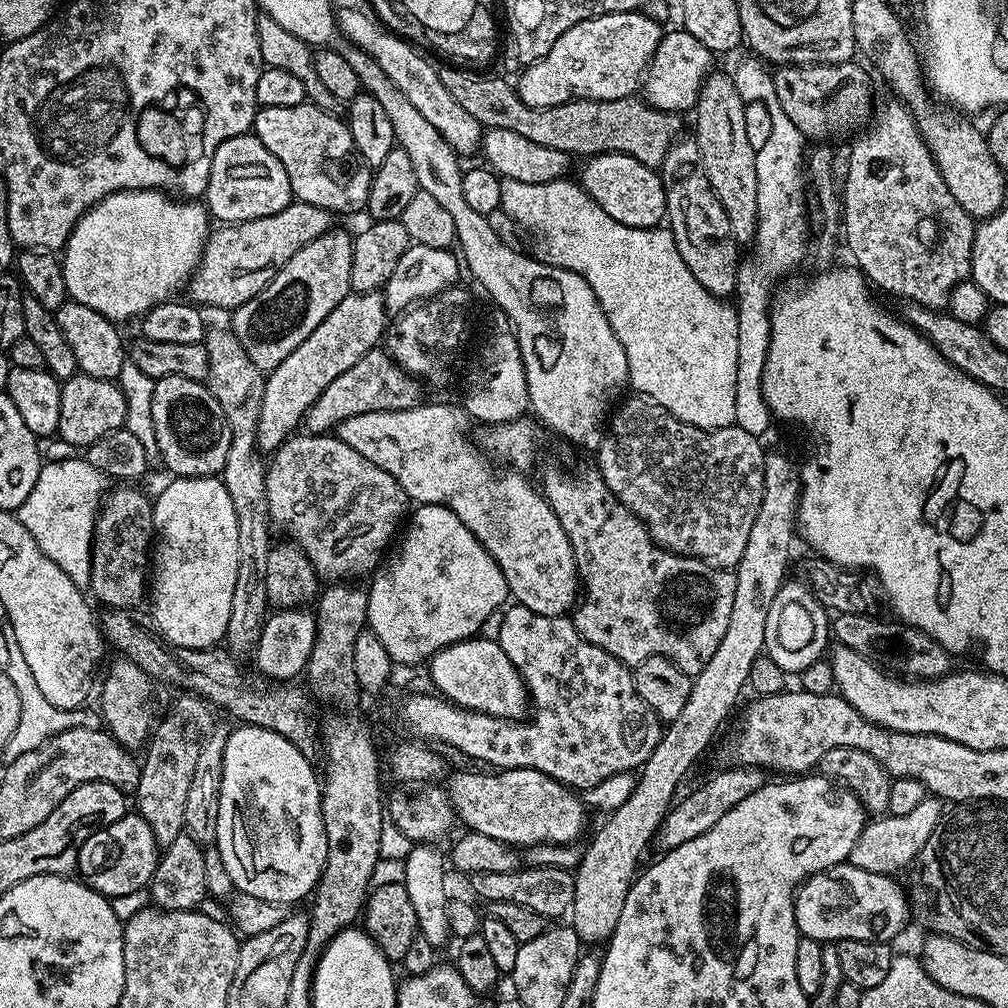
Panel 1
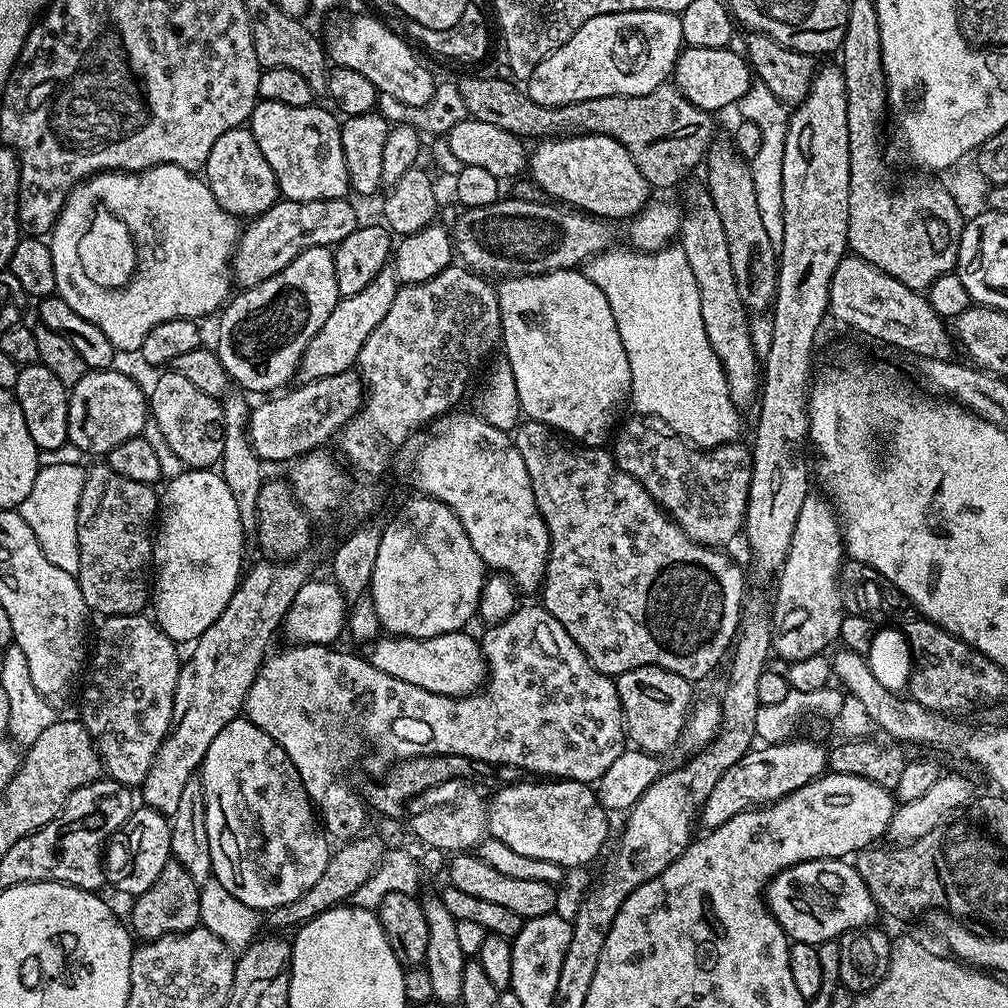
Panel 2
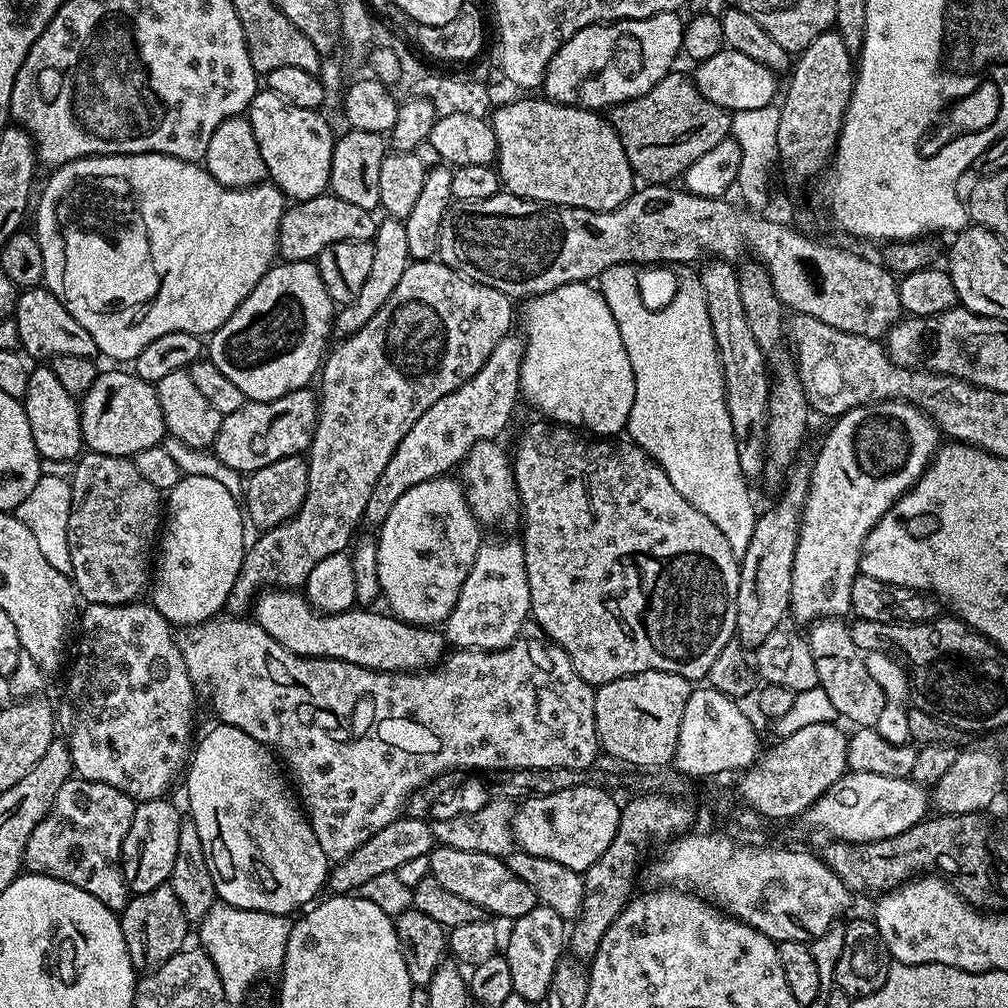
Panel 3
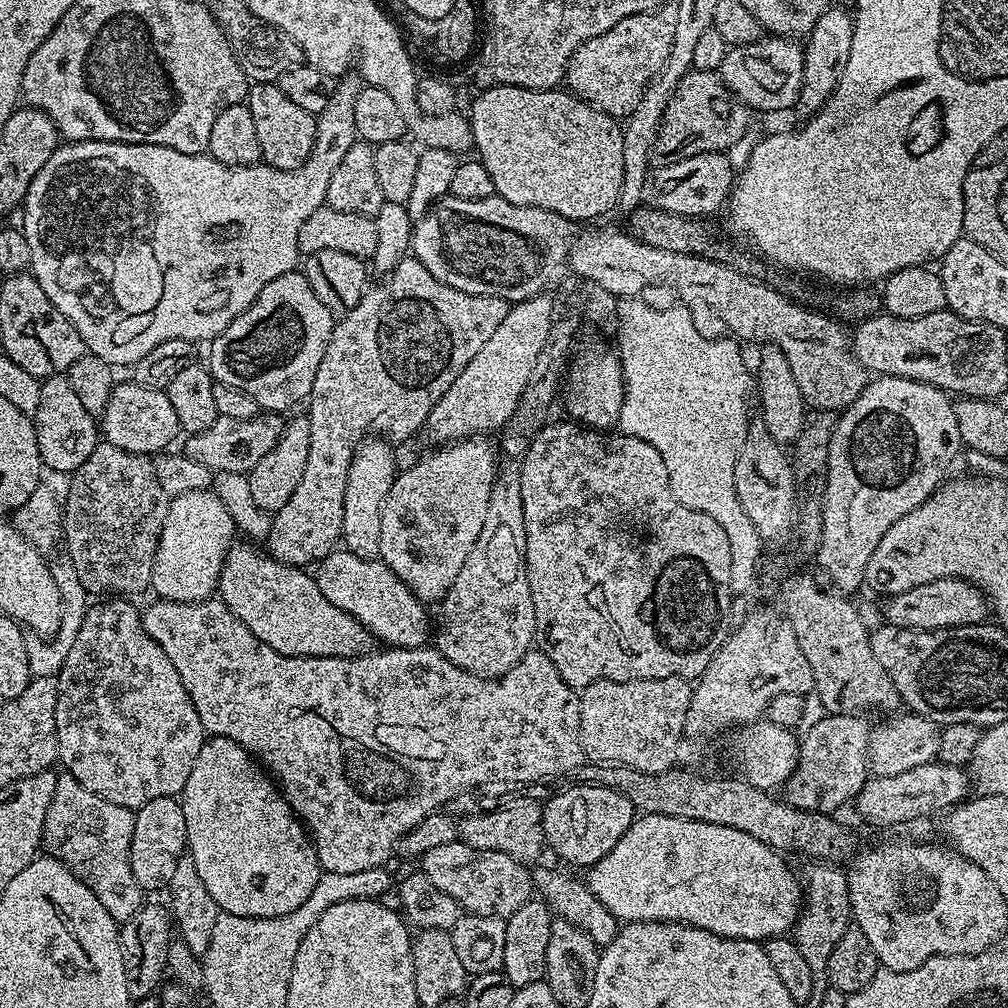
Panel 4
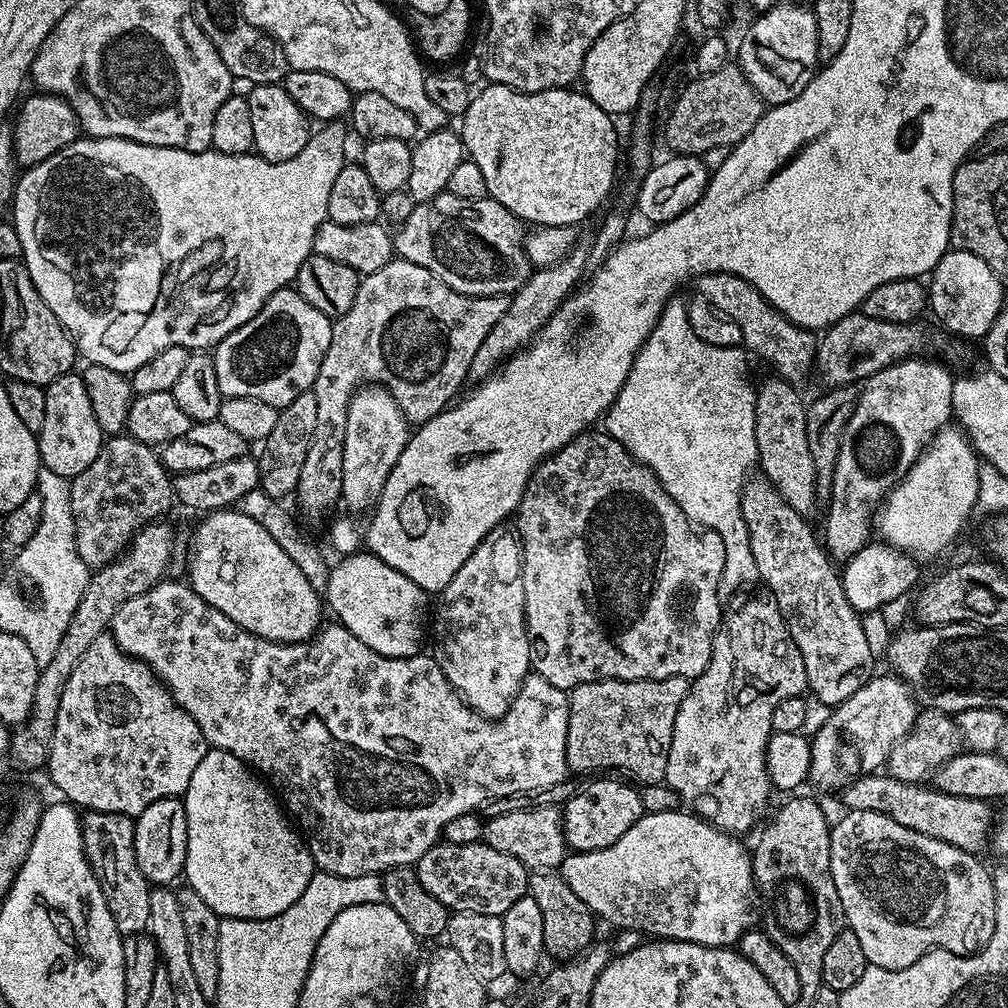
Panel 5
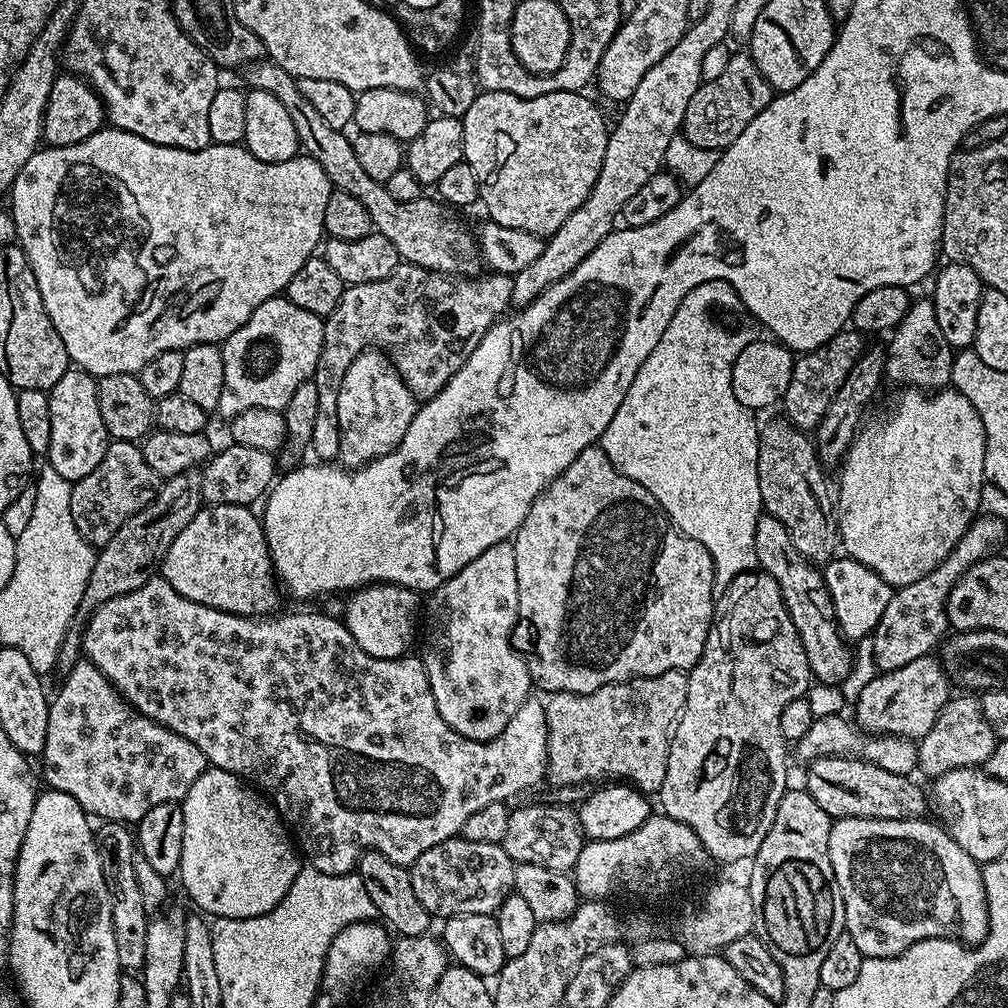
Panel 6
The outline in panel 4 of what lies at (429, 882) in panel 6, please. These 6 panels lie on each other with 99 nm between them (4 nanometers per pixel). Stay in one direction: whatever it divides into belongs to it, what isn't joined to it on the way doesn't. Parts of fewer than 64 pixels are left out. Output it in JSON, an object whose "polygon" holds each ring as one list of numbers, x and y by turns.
{"polygon":[[460,838,426,853,422,870,435,888,450,894,465,913,473,916,493,916,505,921,534,896,532,874,525,865,498,850,475,849]]}

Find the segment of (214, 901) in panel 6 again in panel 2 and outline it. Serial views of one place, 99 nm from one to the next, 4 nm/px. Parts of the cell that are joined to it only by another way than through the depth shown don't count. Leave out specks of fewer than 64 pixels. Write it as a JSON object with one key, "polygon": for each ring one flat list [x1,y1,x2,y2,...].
{"polygon":[[247,722,222,726,218,738,214,738,210,750,206,750,198,779,204,785,212,876,222,882,238,902,246,902,246,906,257,910,277,908,294,902,294,898,318,882,330,855,329,837,318,827,317,813,294,762,290,762,286,750,282,750,266,730,258,730,258,726]]}

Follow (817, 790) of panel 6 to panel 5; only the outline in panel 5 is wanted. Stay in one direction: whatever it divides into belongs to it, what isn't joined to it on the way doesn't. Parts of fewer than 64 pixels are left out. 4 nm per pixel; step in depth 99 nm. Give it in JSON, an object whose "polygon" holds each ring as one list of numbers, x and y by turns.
{"polygon":[[887,774,861,776,843,789,842,796,844,806,851,810,874,810,878,814,886,814,894,818,894,822,910,830,918,830,918,834,938,838,973,854,979,853,979,848,989,843,990,829,994,824,994,808,989,801,946,794,927,783,902,782]]}

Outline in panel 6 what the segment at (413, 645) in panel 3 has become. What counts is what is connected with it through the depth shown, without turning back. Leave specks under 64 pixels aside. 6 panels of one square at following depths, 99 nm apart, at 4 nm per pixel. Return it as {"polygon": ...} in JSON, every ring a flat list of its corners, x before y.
{"polygon":[[210,504,202,506,190,522,186,522,186,530,170,542,170,550,166,550,160,562,159,575,164,577,182,598,190,598,190,602,198,602,202,606,210,606,214,610,222,610,239,616,267,618,277,611,280,604,281,589,278,587,276,571,272,569,272,553,264,537,264,525,261,517,252,513,251,507,243,504]]}

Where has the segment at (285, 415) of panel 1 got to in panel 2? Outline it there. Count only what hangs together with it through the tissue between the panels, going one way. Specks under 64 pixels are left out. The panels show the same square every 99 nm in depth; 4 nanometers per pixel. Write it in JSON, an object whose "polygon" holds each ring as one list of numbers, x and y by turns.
{"polygon":[[385,266,370,282,370,286,365,286,358,290,358,294,341,296,340,301,330,310,330,318,322,322,322,330,310,338,306,350,300,359,298,376,301,381,317,380,323,376,333,376,349,371,357,363,360,357,362,346,366,338,370,338,374,326,386,318,386,313,390,311,390,305,394,303,394,298,401,288,401,282,396,277,396,269,392,266]]}

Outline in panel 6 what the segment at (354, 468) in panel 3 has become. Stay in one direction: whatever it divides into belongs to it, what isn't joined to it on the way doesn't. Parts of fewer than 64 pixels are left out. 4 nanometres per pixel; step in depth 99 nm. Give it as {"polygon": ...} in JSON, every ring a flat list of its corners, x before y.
{"polygon":[[402,262,394,270,394,274,390,274,390,278,382,278,382,282,362,282,345,287,338,306,334,306,334,310,324,320,322,354,318,358,314,377,318,386,318,415,314,421,310,448,311,451,316,451,317,461,332,462,340,455,338,390,354,358,369,350,383,352,396,367,402,382,406,382,408,389,420,402,426,402,431,396,442,391,446,382,450,382,450,378,454,378,454,374,462,370,466,358,474,354,478,342,482,342,482,338,491,330,492,325,509,311,512,304,512,277,503,276,501,272,487,275,481,275,479,278,453,278,442,272,432,272,429,268,417,264]]}

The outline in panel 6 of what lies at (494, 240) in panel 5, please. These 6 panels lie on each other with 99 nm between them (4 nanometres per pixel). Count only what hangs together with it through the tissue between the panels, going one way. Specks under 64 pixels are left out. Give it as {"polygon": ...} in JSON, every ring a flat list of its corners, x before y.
{"polygon":[[267,58,247,65,247,72,247,87,266,90,266,94,274,94,274,98,286,106,294,122,294,130,298,130,301,149,312,156,318,166,322,166,322,170,326,170,333,189,358,198,362,206,366,206,366,214,370,214,373,229,394,242,394,250,398,250,401,261,429,268,432,272,442,272,453,278,472,278,481,271,482,257,477,237,473,233,471,236,454,217,448,216,449,209,443,203,421,198,400,204,398,198,390,194,388,187,370,178,354,154,351,139,344,132,334,130,334,126,328,125,314,111,314,106,310,106,302,90,298,90,296,77,286,74,282,66]]}

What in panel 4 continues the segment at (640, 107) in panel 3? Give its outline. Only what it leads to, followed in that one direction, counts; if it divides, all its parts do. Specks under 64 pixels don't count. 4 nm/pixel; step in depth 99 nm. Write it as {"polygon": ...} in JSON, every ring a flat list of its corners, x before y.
{"polygon":[[687,72,678,82,660,119,655,155,665,161,690,158,703,152,723,152,743,141,748,128,750,109,723,84,715,72]]}

